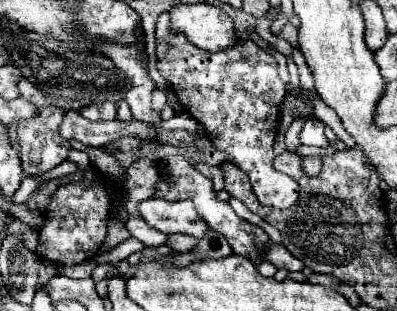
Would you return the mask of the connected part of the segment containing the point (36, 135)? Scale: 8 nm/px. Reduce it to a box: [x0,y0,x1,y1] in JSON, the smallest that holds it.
[16,78,72,174]

